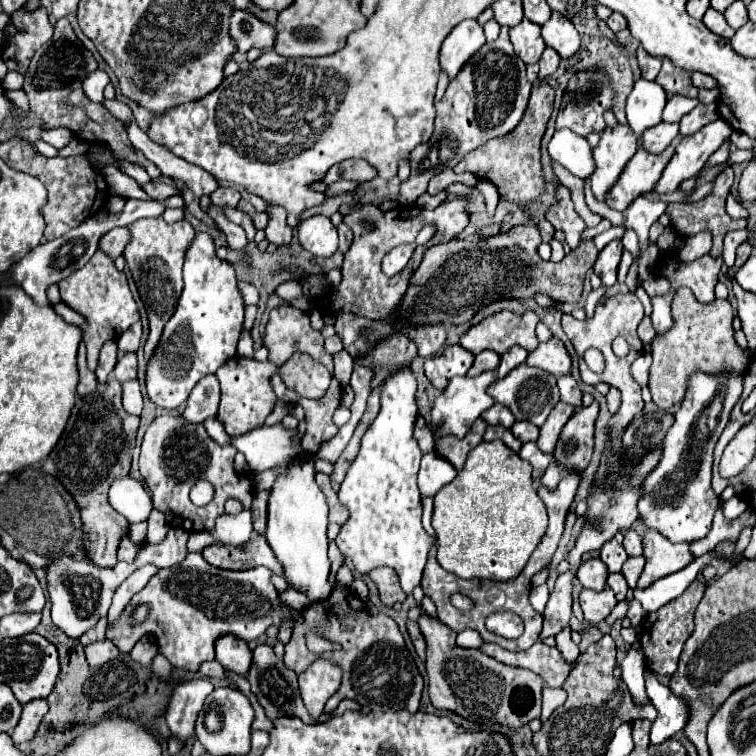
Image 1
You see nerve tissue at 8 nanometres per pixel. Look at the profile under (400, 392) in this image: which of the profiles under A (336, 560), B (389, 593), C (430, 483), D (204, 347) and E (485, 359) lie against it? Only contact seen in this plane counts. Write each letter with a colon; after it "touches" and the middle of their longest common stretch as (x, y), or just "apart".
A: touches (339, 549)
B: touches (395, 574)
C: touches (417, 476)
D: apart
E: apart

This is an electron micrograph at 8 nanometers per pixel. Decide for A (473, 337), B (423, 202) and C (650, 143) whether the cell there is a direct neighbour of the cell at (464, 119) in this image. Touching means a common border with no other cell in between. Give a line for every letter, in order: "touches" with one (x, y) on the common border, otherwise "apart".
A: apart
B: touches (418, 197)
C: apart

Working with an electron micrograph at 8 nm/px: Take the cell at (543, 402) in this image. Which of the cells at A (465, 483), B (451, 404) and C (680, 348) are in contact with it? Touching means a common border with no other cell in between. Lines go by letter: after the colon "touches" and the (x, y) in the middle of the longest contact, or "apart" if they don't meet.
A: apart
B: touches (488, 394)
C: apart

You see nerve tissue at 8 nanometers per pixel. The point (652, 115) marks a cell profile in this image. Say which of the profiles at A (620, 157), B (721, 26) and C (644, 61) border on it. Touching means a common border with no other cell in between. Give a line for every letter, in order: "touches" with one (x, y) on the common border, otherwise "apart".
A: touches (632, 130)
B: apart
C: touches (647, 79)

